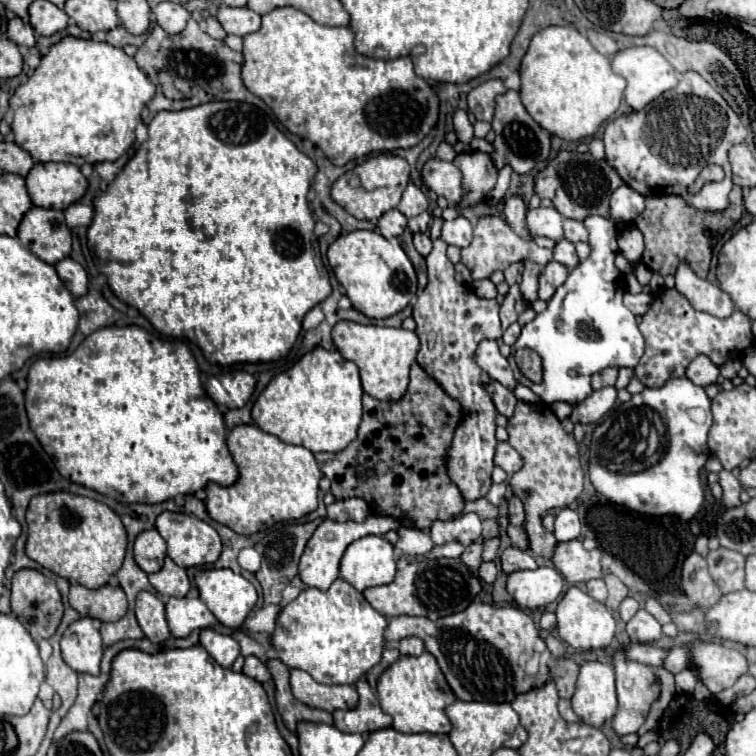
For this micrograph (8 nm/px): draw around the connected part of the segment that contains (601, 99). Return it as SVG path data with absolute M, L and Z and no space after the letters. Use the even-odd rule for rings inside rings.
M548 26L528 46L520 66L520 98L532 118L550 134L578 142L592 138L620 106L626 82L612 72L610 60L572 26Z

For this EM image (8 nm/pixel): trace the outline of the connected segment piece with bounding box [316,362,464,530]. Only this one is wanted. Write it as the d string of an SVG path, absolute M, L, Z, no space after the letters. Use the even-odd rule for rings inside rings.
M416 362L412 364L412 370L410 370L410 386L400 400L384 402L384 408L382 408L380 400L364 394L362 402L364 402L364 416L358 430L358 438L338 454L330 454L330 452L316 454L316 462L320 470L332 482L334 498L336 500L344 500L346 496L364 498L370 504L374 514L392 516L396 520L402 520L408 516L420 530L430 528L434 520L450 520L460 516L464 508L464 498L460 490L454 486L454 482L448 478L448 466L446 466L454 432L464 418L464 410L460 402L450 398L444 392L444 388L430 374L426 374Z

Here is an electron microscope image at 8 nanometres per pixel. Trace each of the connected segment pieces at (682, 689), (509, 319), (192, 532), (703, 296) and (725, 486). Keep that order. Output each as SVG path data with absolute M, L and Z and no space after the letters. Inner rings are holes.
M682 670L676 674L676 692L678 694L692 694L696 686L696 678L690 670Z
M512 284L508 294L504 296L504 302L500 306L500 320L502 320L502 328L506 330L510 324L516 322L518 318L518 312L516 312L516 302L522 300L522 294L520 294L520 288L518 284Z
M162 512L156 518L156 530L160 532L160 536L166 540L168 544L168 556L182 568L190 568L190 566L204 566L204 564L214 564L216 558L220 556L222 550L222 542L218 532L202 522L196 516L188 516L188 514L176 514L176 512Z
M682 262L676 270L676 290L684 294L696 310L704 310L718 318L730 316L736 308L730 296L718 284L696 276L686 262Z
M722 470L720 474L720 486L722 486L722 490L724 490L724 496L722 496L722 502L724 502L724 506L726 508L736 508L736 506L740 506L742 502L740 502L740 490L742 490L742 486L740 486L740 482L732 476L732 472L728 472L728 470Z

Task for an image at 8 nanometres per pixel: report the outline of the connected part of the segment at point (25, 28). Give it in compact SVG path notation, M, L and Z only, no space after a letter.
M14 18L8 22L8 38L18 46L26 46L26 48L32 48L36 44L36 34L32 26L22 22L20 18Z

